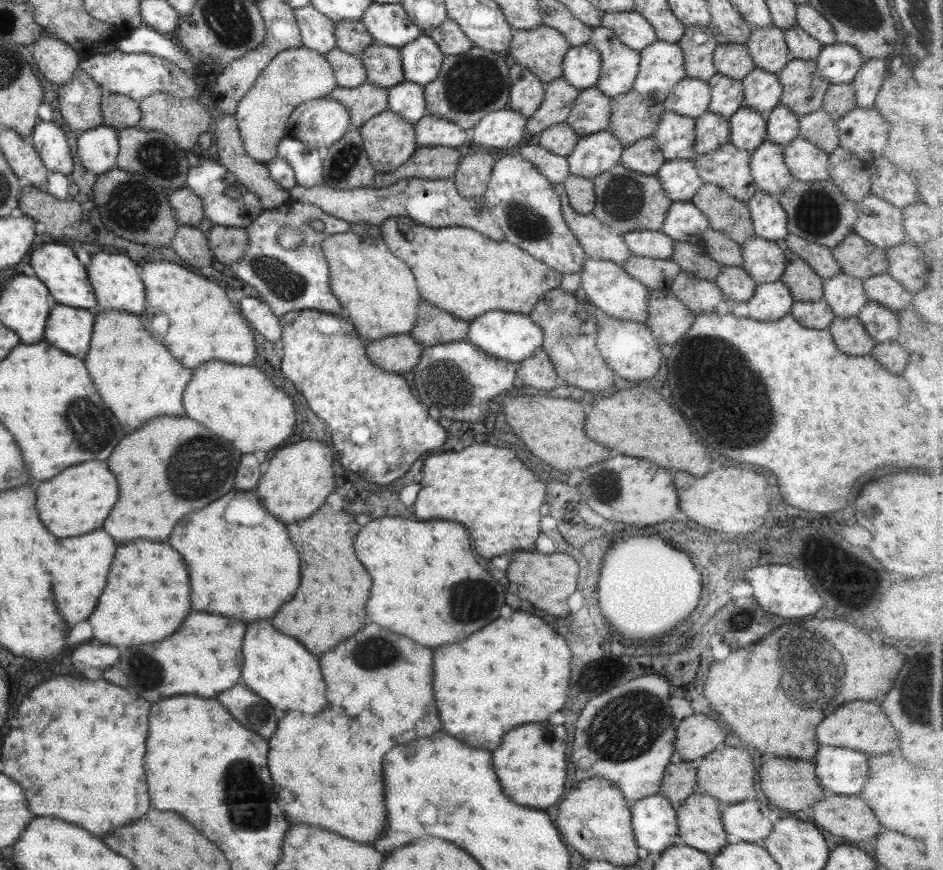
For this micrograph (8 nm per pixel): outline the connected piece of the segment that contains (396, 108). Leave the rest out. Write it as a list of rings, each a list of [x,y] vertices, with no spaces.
[[[404,80],[387,89],[388,111],[401,115],[412,125],[427,114],[422,87],[418,84]]]

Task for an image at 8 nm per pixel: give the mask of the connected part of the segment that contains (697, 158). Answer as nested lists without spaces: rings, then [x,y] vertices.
[[[727,142],[714,151],[694,155],[692,163],[703,184],[721,187],[729,196],[747,201],[758,190],[749,170],[750,152]]]

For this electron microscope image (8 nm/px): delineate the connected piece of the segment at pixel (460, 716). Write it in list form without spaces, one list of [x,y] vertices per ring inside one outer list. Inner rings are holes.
[[[515,612],[509,620],[497,618],[469,638],[433,648],[433,696],[439,710],[443,730],[473,748],[495,750],[507,730],[519,724],[543,722],[553,712],[561,710],[567,700],[569,660],[567,644],[543,620],[525,618],[531,614]]]

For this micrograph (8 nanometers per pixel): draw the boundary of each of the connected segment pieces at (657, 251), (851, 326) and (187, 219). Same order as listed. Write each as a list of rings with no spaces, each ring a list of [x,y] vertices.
[[[633,231],[625,233],[623,240],[631,255],[652,259],[669,259],[673,252],[673,239],[659,231]]]
[[[834,317],[826,330],[832,336],[837,350],[843,354],[867,355],[877,343],[867,335],[857,317]]]
[[[186,186],[170,191],[167,202],[179,225],[195,227],[204,218],[201,199]]]

